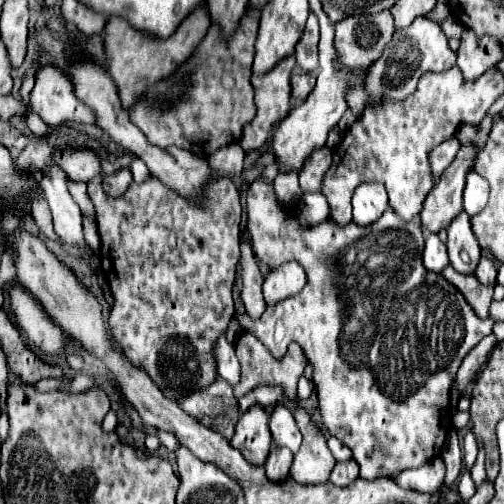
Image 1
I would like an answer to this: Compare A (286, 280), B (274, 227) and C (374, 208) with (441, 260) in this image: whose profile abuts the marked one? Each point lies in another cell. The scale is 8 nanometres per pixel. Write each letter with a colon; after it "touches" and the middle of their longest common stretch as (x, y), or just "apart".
A: apart
B: touches (422, 261)
C: apart

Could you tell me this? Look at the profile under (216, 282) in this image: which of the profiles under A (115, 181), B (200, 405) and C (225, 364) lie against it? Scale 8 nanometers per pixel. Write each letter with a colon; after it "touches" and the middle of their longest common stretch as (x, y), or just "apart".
A: touches (109, 195)
B: touches (198, 388)
C: touches (213, 353)

